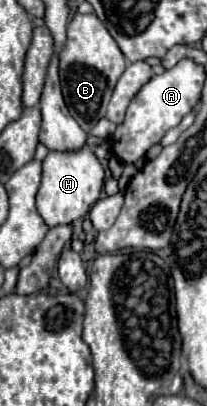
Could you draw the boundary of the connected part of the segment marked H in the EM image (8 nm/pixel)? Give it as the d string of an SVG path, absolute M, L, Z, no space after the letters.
M87 146L77 152L49 152L43 160L43 182L37 192L37 210L45 224L53 228L83 218L97 202L103 188L103 180L103 166Z

